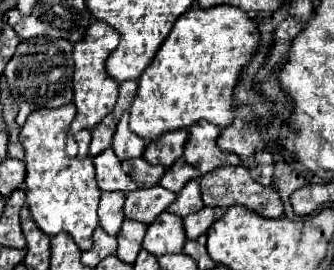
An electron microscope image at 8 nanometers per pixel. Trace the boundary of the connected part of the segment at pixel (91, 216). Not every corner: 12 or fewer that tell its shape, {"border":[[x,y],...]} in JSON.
{"border":[[73,104],[21,128],[25,194],[47,236],[91,248],[101,190]]}

